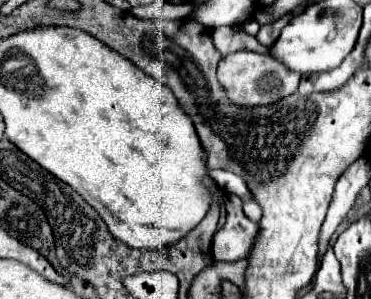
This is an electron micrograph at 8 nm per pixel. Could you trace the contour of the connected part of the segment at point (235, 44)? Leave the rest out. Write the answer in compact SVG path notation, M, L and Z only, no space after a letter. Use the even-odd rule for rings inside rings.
M241 26L215 28L215 30L211 30L211 38L223 56L229 52L237 52L237 50L253 50L253 52L261 52L261 54L271 54L265 46L261 46L257 42L255 36L249 36Z

